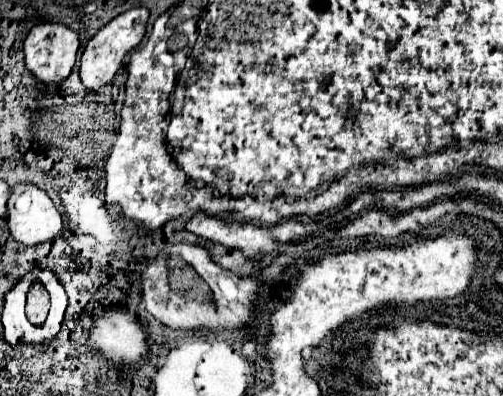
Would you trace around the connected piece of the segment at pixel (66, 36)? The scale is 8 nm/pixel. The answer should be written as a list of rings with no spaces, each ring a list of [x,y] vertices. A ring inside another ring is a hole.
[[[42,22],[36,24],[26,40],[24,40],[24,54],[26,54],[26,66],[28,70],[42,82],[56,82],[66,80],[72,72],[72,66],[76,62],[76,52],[80,46],[80,36],[72,28],[58,24],[58,22]]]

